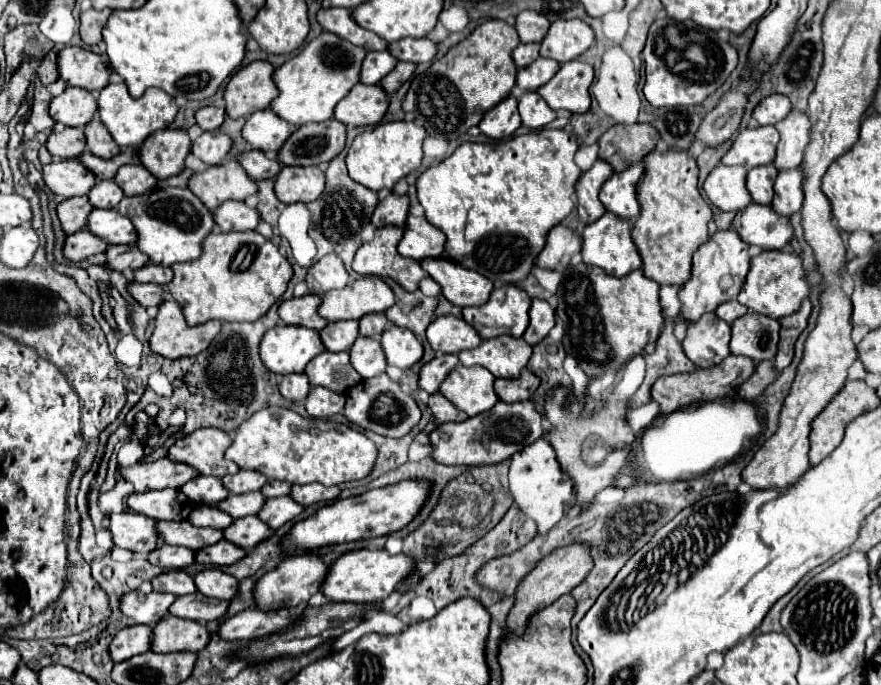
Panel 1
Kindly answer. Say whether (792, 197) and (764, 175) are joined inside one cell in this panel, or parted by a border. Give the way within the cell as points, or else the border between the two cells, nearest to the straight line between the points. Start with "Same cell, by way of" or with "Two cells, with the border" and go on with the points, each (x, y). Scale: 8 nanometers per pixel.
Two cells, with the border (771, 205), (774, 197), (774, 182), (778, 177), (779, 171)

